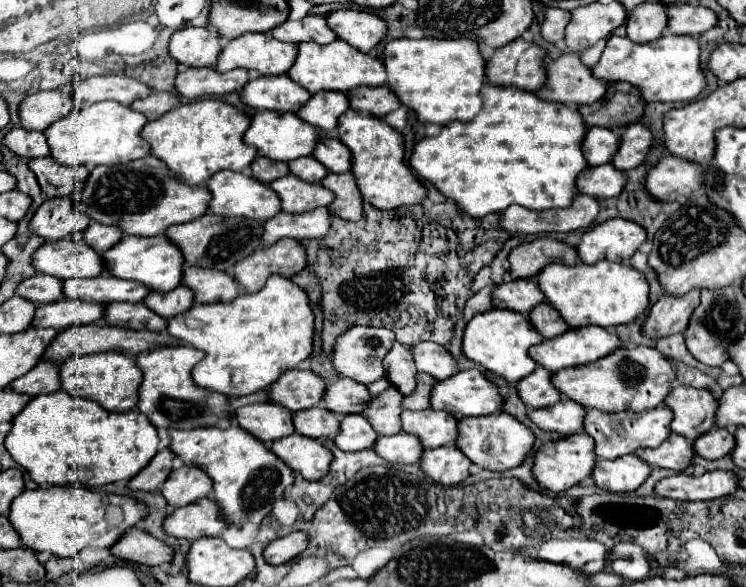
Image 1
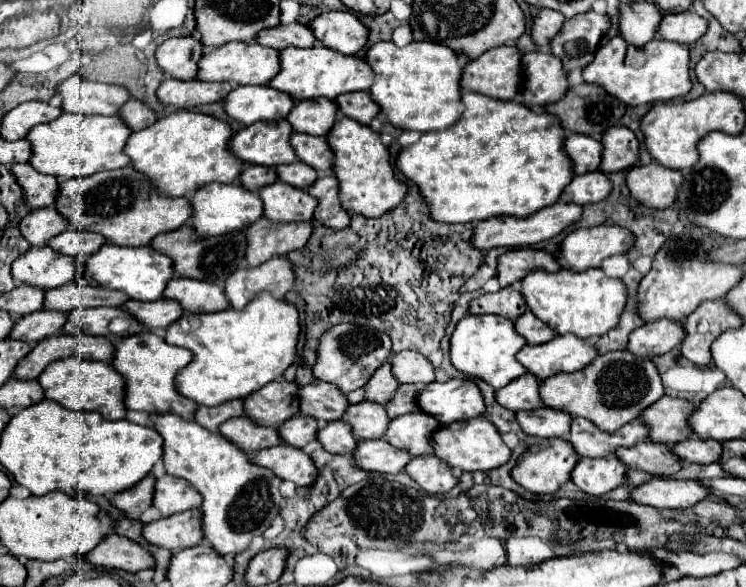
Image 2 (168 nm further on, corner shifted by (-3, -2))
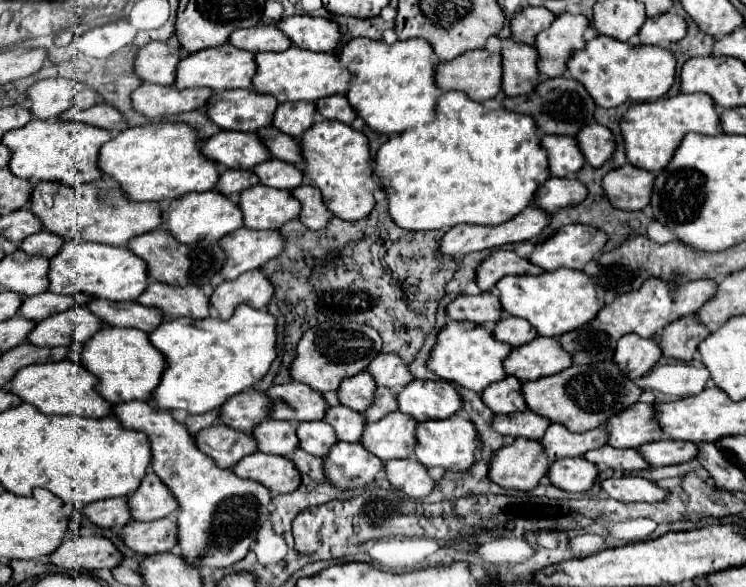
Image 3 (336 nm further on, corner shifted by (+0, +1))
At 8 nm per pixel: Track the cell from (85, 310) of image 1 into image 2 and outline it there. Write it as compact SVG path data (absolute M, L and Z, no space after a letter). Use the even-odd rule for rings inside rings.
M40 309L26 317L20 317L16 321L10 337L20 339L20 341L30 341L34 345L50 335L60 333L66 319L68 319L68 313L54 313L48 309Z

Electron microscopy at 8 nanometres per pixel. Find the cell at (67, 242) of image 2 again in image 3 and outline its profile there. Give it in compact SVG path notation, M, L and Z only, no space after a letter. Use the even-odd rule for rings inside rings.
M41 230L37 234L27 236L19 248L27 254L37 254L43 258L53 258L59 252L59 246L63 244L61 238L55 238L55 234L47 234L47 230Z

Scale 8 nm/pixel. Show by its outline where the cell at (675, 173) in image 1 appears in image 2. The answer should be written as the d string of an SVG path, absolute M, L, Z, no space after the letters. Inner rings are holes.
M660 163L632 167L626 175L626 185L634 199L652 209L668 209L676 201L682 181L680 171L666 169Z

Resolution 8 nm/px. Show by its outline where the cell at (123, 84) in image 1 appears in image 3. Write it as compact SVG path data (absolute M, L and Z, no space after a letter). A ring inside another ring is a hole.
M47 78L37 80L33 86L25 90L27 100L31 102L29 112L39 120L57 118L65 110L79 106L89 108L97 104L97 92L89 86L83 86L69 78Z

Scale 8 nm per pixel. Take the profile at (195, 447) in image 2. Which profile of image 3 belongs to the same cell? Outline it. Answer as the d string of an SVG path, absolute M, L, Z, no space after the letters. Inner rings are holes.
M133 400L115 404L113 416L123 428L139 430L149 436L151 468L179 504L177 546L183 560L205 570L227 568L245 558L269 516L271 492L263 490L257 482L235 476L233 470L219 470L201 450L195 450L193 436L183 424L173 420L171 412L155 410L149 402Z

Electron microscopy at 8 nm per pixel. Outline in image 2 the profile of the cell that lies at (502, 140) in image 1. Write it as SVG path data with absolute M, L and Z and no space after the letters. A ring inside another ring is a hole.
M462 93L464 115L444 131L428 131L414 145L400 151L396 165L412 179L428 201L432 217L442 223L476 223L496 215L528 217L548 205L554 205L562 189L574 179L574 163L564 153L562 121L548 111L526 107L518 101L492 99L482 93Z

